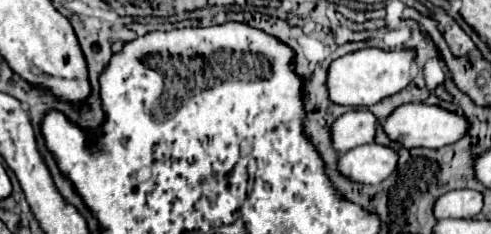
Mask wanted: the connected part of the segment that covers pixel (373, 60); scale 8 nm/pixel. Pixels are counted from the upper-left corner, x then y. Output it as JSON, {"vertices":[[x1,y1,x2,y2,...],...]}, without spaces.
{"vertices":[[365,48,353,54,345,54,331,62,327,70,327,92,329,100,339,106,373,106,379,100,397,94,409,84,407,68,413,64,415,52,413,50,399,50,399,52,383,52,377,48]]}

